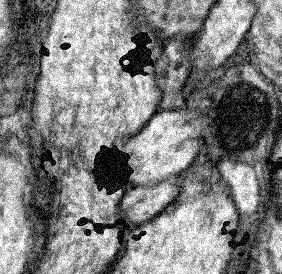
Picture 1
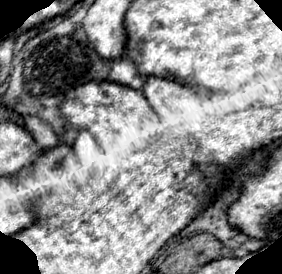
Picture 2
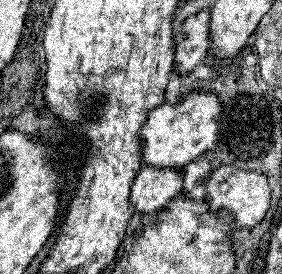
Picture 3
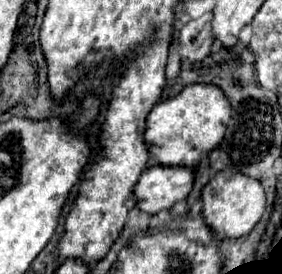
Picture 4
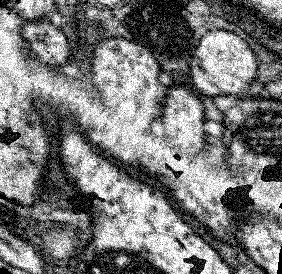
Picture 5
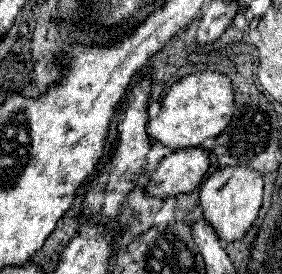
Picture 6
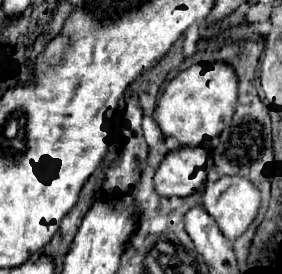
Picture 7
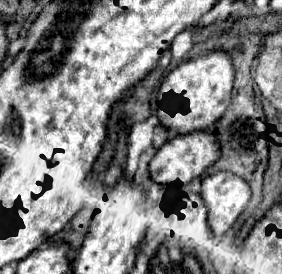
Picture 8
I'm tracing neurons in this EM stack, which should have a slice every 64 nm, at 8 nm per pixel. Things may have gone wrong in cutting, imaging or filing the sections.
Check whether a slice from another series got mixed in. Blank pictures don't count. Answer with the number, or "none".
none

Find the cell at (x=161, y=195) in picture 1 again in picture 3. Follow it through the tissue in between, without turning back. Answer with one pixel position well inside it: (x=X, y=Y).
(x=152, y=190)

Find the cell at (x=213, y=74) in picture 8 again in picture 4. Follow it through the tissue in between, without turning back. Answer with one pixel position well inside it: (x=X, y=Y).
(x=181, y=127)

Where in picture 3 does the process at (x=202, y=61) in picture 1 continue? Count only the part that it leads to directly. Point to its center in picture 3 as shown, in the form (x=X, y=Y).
(x=238, y=15)

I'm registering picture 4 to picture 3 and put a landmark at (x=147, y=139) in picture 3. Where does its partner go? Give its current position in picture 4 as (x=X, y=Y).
(x=147, y=142)

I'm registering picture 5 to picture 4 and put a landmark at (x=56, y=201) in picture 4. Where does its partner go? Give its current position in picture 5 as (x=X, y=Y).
(x=189, y=243)

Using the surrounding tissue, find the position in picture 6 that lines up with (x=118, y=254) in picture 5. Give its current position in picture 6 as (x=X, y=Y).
(x=22, y=140)

